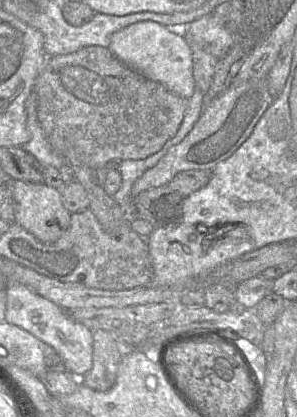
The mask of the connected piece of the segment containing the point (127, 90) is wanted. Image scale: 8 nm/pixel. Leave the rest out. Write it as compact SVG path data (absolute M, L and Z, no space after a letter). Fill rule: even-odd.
M96 45L87 46L76 52L66 55L55 55L52 57L47 57L47 60L36 79L33 91L37 94L38 97L38 122L52 149L57 154L65 158L67 152L74 152L74 154L81 162L91 167L92 169L105 167L105 165L112 160L144 159L161 150L164 144L169 139L173 138L178 132L178 129L183 121L185 111L189 104L189 99L176 95L175 93L166 89L159 82L150 80L137 71L126 66L111 52L109 48Z

